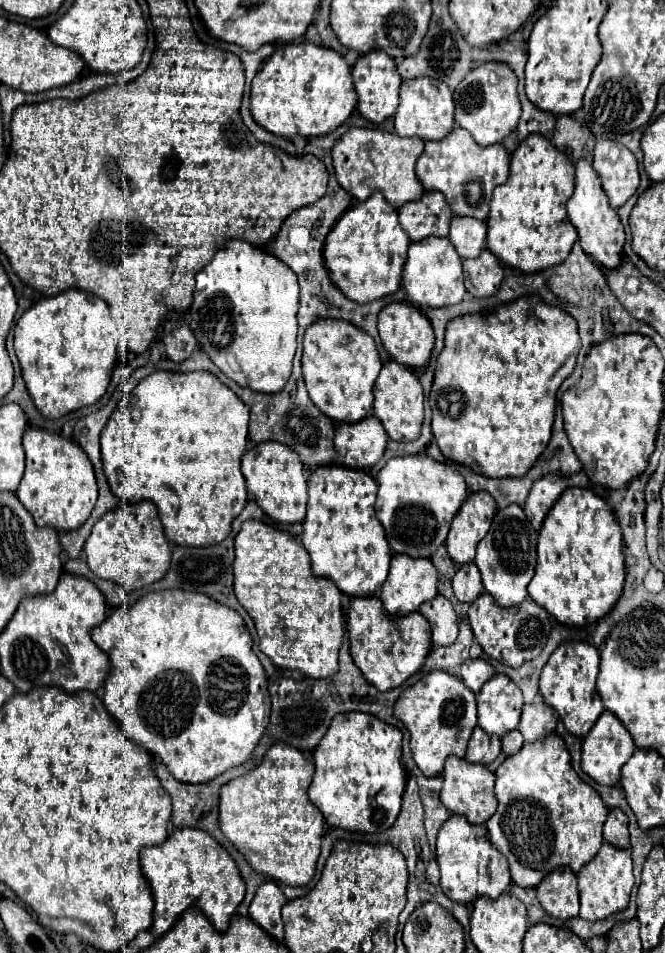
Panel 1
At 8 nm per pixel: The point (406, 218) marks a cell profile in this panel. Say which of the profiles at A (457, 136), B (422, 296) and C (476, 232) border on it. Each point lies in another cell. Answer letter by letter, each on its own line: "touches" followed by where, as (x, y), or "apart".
A: touches (445, 199)
B: touches (428, 237)
C: touches (449, 225)

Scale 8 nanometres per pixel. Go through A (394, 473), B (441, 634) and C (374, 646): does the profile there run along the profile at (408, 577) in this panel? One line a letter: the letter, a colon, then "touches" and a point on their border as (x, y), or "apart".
A: touches (411, 557)
B: touches (427, 601)
C: touches (390, 613)

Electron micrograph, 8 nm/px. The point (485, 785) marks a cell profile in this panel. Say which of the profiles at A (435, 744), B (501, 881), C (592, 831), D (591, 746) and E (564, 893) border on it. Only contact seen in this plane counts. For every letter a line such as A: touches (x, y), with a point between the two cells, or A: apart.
A: touches (447, 757)
B: touches (467, 819)
C: touches (495, 797)
D: apart
E: apart

